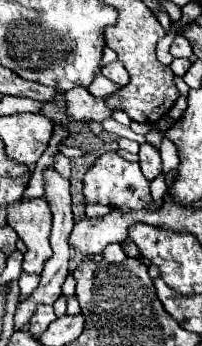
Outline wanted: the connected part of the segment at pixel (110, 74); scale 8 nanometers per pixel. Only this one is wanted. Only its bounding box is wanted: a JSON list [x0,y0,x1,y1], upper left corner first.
[103,60,129,88]

